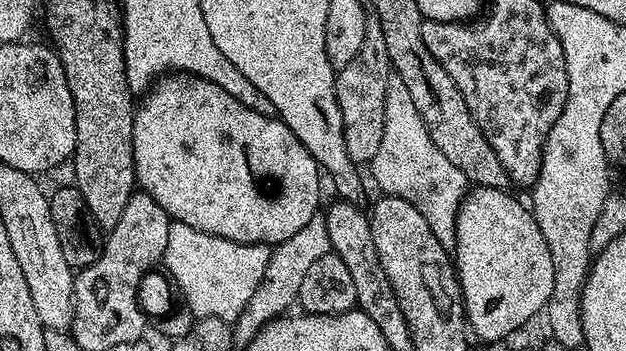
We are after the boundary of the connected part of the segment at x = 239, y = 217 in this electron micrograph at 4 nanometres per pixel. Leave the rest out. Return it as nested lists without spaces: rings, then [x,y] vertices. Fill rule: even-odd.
[[[170,73],[142,97],[145,98],[142,101],[140,98],[133,114],[137,185],[173,221],[235,243],[276,247],[303,232],[312,223],[317,208],[319,213],[322,170],[280,117],[268,117],[251,107],[243,107],[235,95],[227,95],[223,87],[193,73]]]

